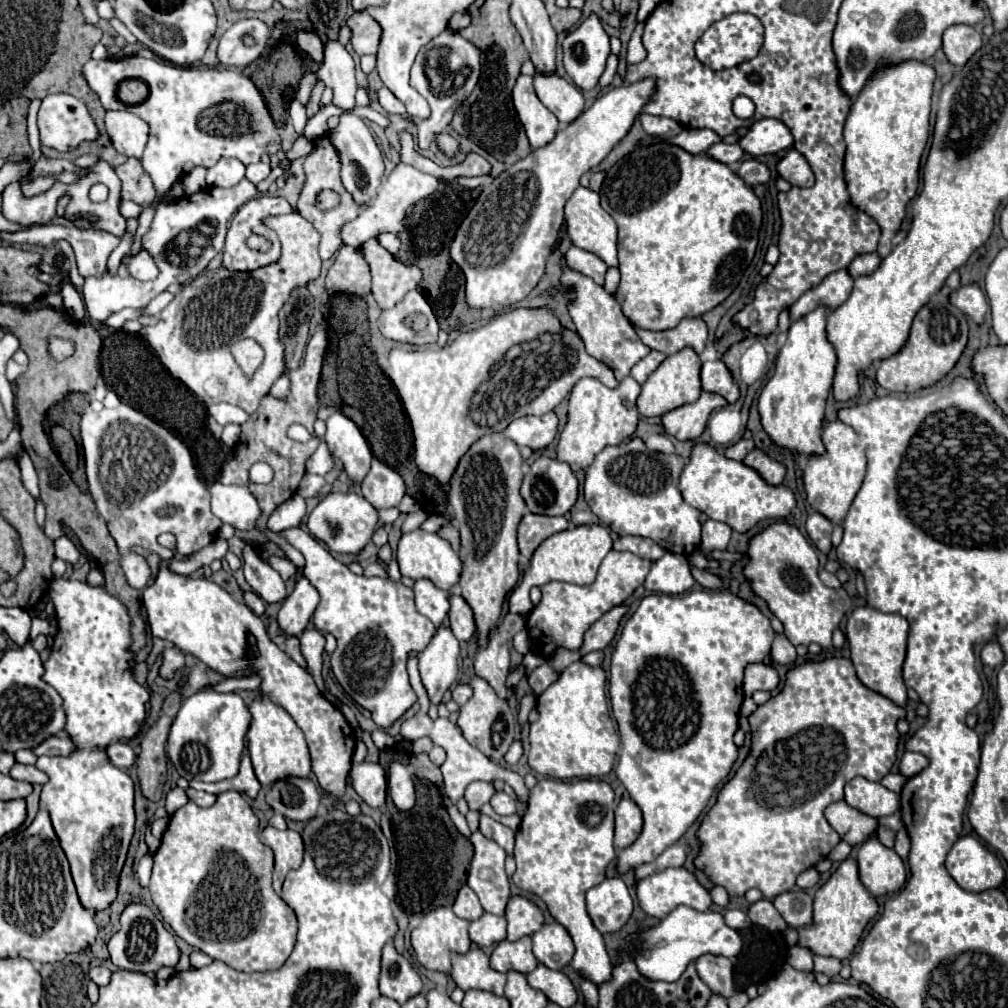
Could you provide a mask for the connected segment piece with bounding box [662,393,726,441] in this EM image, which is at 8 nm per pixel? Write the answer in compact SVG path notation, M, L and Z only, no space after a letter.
M702 393L696 403L682 405L674 411L668 411L662 417L664 431L676 437L678 441L696 441L706 427L708 415L722 405L726 405L726 401L720 395Z

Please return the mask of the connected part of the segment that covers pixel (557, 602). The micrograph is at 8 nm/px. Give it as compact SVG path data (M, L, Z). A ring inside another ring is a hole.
M612 549L604 557L604 561L598 569L598 577L592 585L580 587L580 585L562 583L562 581L550 581L550 583L542 585L542 599L528 613L528 619L526 619L532 653L542 655L544 659L550 659L560 647L578 651L584 643L584 633L588 631L588 627L592 623L596 623L614 605L624 603L624 599L630 597L638 585L644 583L646 575L650 571L650 565L652 563L648 559L642 559L634 553Z

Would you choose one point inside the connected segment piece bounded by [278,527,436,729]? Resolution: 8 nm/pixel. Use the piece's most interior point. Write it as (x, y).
(375, 622)

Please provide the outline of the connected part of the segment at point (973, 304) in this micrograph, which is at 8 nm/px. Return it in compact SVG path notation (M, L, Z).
M966 285L966 287L960 287L960 289L952 291L950 301L960 311L970 315L976 323L982 323L986 311L988 311L988 299L978 285Z

